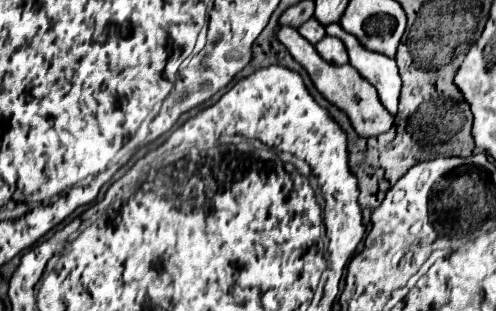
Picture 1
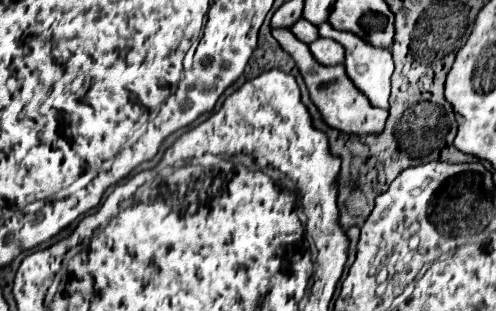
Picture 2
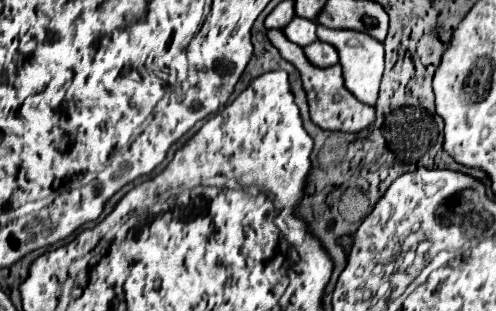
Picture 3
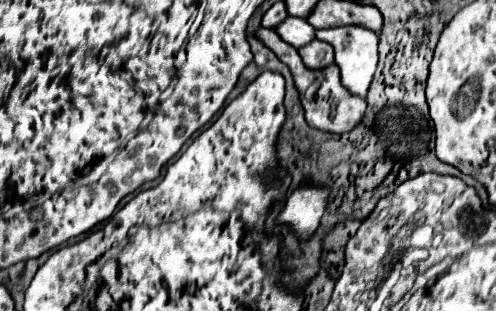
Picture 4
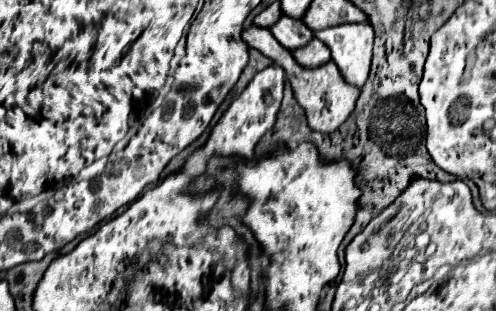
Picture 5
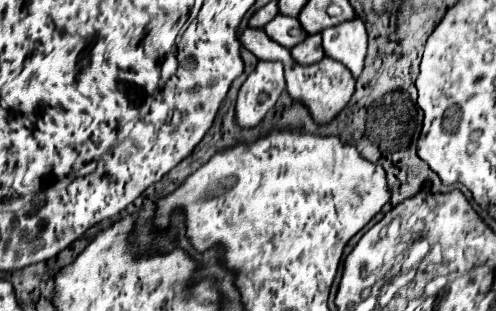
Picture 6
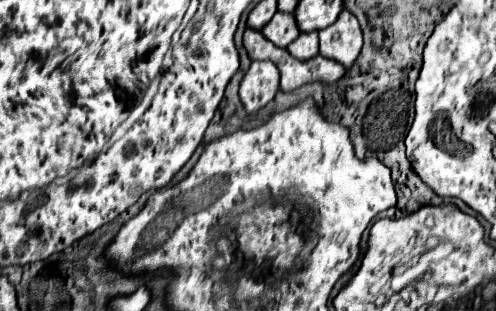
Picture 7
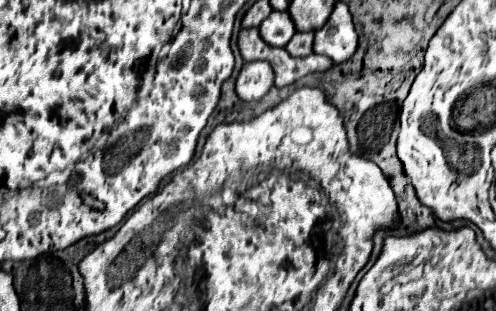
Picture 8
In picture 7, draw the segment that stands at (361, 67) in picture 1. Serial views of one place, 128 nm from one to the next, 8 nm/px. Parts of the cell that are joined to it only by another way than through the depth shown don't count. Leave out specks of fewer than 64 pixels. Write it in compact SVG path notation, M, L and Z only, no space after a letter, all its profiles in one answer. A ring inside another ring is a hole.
M348 10L340 14L336 24L324 28L320 34L320 54L350 68L362 50L362 28L356 16Z

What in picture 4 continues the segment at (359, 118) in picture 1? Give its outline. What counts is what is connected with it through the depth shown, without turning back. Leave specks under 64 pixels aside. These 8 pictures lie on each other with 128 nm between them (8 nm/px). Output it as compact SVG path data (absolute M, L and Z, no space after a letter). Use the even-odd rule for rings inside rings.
M258 28L256 36L290 68L294 82L300 90L300 100L306 112L306 120L312 128L318 128L322 132L334 132L334 134L346 134L350 132L354 126L358 126L364 118L366 112L366 102L358 96L352 96L342 84L340 84L340 70L336 64L326 66L322 70L310 70L304 66L300 54L296 48L292 48L290 44L284 44L284 40L280 40L280 36L276 34L276 30L268 30L268 28Z

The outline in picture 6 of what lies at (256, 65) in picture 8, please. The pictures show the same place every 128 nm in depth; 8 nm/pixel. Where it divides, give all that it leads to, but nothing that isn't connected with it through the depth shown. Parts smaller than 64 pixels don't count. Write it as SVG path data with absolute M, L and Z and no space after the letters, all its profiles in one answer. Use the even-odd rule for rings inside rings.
M258 62L240 88L236 102L236 124L240 128L258 126L266 112L276 104L284 88L286 80L280 62Z

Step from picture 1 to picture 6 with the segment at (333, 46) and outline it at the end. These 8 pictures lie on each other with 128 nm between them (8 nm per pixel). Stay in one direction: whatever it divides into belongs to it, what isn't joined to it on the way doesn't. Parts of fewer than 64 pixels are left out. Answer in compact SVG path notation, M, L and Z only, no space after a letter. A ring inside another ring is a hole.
M312 34L308 36L304 42L300 42L296 48L290 50L294 60L302 66L310 66L310 64L316 64L320 62L326 54L324 54L324 48L322 48L322 36L320 34Z

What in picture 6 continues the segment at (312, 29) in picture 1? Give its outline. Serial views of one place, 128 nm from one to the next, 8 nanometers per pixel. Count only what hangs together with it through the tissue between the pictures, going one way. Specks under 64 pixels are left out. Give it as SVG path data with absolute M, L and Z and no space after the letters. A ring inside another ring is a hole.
M278 14L272 22L268 22L266 26L264 26L264 32L274 40L274 42L278 42L280 46L284 46L284 48L294 48L296 44L300 44L302 40L306 40L306 32L304 32L304 28L300 26L300 22L298 22L298 18L288 18L288 16L282 16L282 14Z

